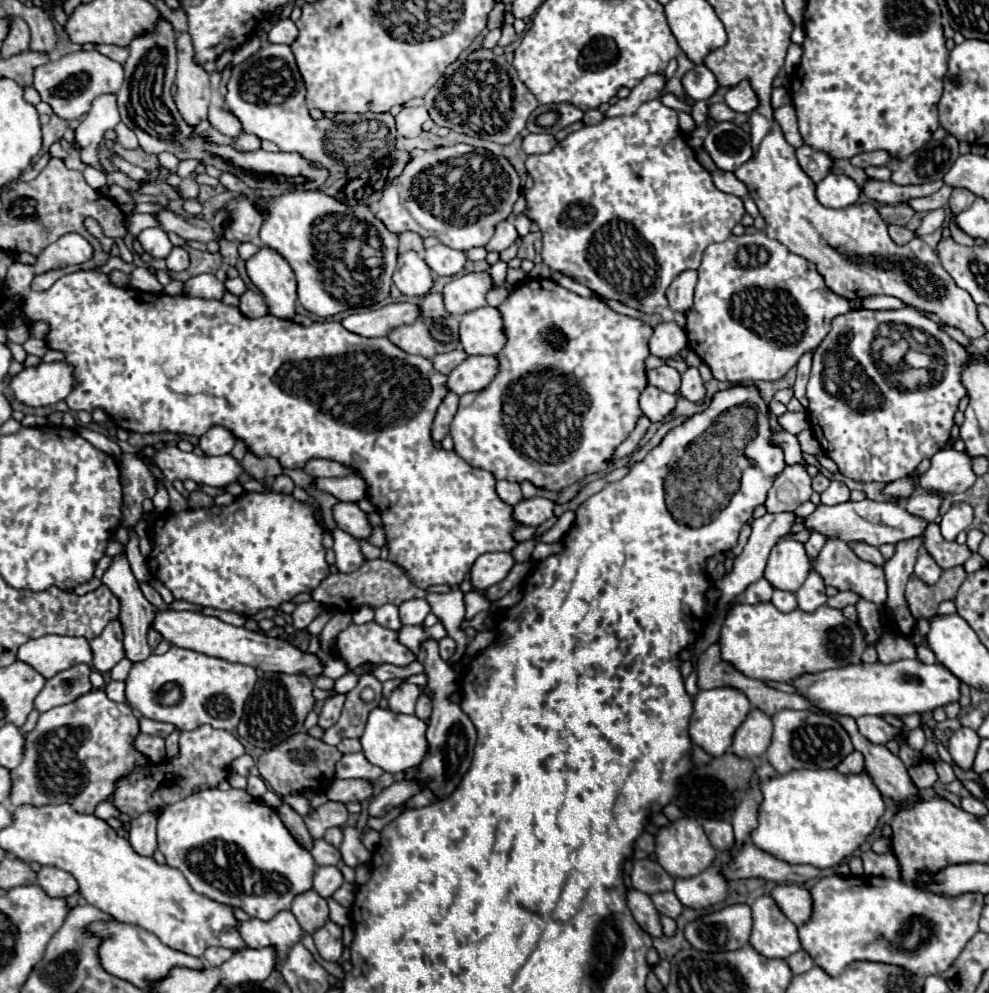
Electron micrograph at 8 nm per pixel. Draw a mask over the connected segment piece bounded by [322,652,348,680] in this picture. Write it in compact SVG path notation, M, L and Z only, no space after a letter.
M333 652L330 654L330 660L325 664L322 675L337 680L348 671L346 663L340 660Z

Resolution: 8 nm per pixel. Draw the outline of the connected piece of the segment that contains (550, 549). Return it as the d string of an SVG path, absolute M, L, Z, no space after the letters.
M536 542L534 550L532 550L532 556L530 560L538 562L538 560L544 560L546 556L554 554L554 552L560 552L562 550L562 544L546 544L546 542Z

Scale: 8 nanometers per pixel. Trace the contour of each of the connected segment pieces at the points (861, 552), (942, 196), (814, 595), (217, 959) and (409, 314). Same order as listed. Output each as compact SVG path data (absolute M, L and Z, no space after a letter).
M854 542L852 544L852 550L854 550L854 554L858 558L862 558L862 560L866 560L870 564L878 564L880 568L886 564L886 560L882 558L882 554L880 554L880 550L876 546L870 546L866 542Z
M944 184L936 194L926 196L926 198L912 198L912 200L906 200L906 204L910 204L916 212L920 212L920 210L936 210L936 208L940 208L940 206L944 206L944 204L948 202L950 194L952 194L952 188L950 188L948 184Z
M810 570L806 582L796 592L796 598L798 598L798 608L804 610L804 612L814 612L822 604L826 604L828 596L826 596L826 590L824 590L824 582L814 570Z
M208 948L204 956L206 956L206 960L208 960L212 966L218 966L218 964L226 962L226 960L232 956L232 950L224 950L224 948Z
M396 302L368 314L352 314L342 320L342 326L354 334L376 338L388 336L402 324L414 324L420 316L422 312L418 312L418 302Z

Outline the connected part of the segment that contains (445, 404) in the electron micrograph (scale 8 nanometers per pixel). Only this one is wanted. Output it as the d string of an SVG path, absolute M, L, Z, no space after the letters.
M448 392L446 398L442 400L438 412L436 412L436 418L434 418L434 424L432 424L432 440L434 442L440 442L448 430L450 430L450 422L458 410L458 400L460 396L454 394L454 392Z

